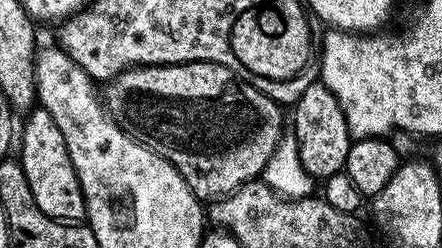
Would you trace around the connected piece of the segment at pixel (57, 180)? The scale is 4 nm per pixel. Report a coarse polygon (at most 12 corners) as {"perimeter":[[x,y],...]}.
{"perimeter":[[33,108],[18,160],[38,211],[65,223],[86,213],[62,131]]}

